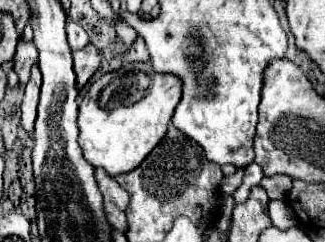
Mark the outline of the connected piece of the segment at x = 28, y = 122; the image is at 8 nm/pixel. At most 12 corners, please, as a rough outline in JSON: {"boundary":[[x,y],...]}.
{"boundary":[[32,67],[22,101],[22,127],[32,137],[42,75]]}

